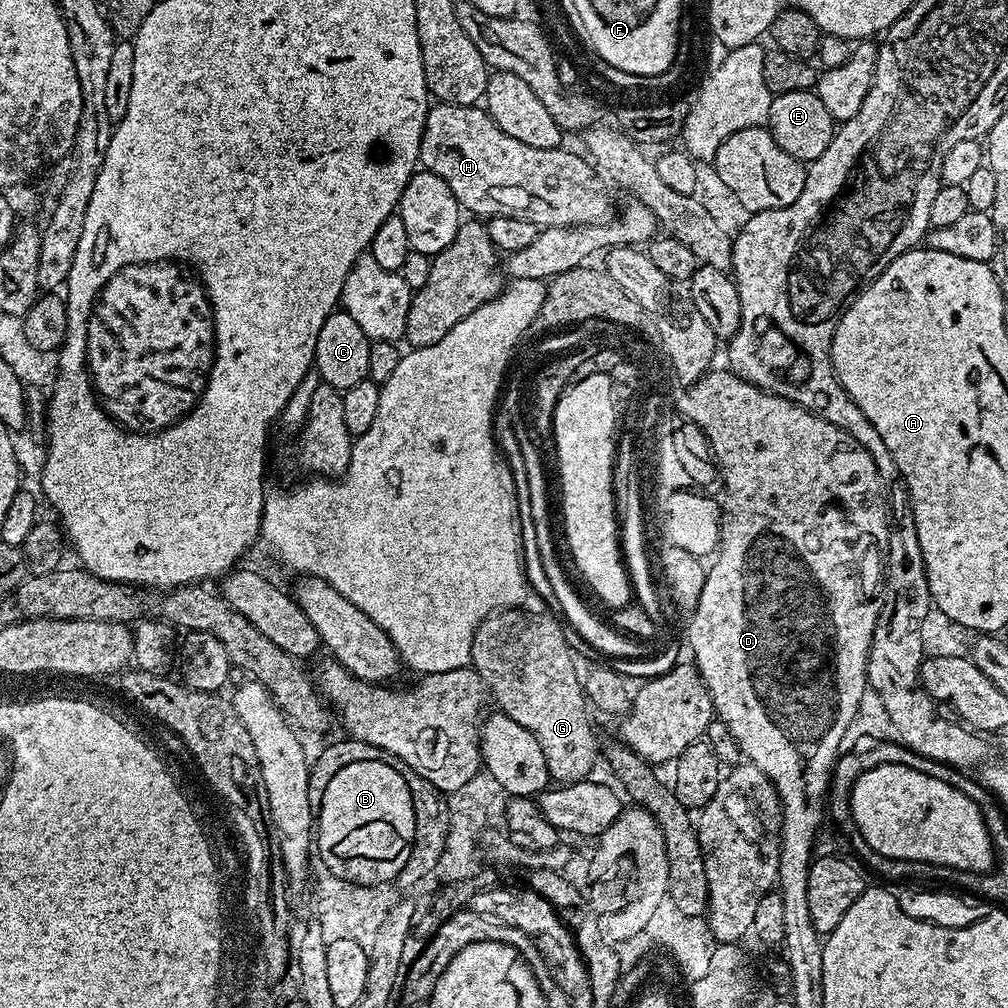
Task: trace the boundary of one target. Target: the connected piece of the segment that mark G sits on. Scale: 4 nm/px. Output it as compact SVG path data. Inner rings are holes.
M501 609L480 623L471 647L471 667L482 678L491 699L496 699L495 707L538 738L538 746L546 754L549 777L560 786L577 784L593 775L596 754L598 758L582 676L576 673L577 661L566 646L562 622L524 611Z

